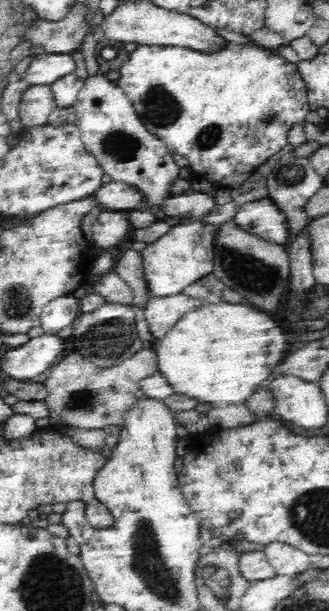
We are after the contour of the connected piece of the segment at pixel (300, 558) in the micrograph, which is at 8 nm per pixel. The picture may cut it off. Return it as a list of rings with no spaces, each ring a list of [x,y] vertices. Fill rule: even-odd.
[[[270,541],[262,546],[262,551],[266,554],[266,559],[270,565],[275,569],[276,575],[297,577],[310,565],[311,555],[288,543]]]

